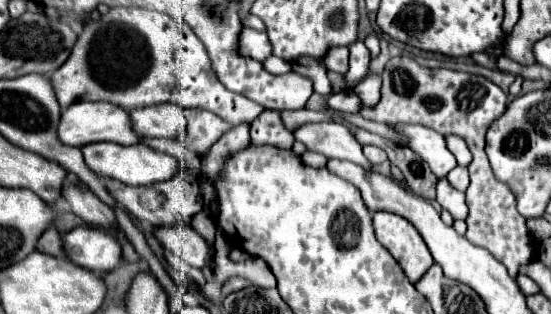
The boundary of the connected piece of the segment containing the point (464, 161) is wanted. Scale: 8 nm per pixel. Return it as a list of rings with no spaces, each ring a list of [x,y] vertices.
[[[453,134],[445,136],[445,140],[447,140],[449,152],[457,158],[457,164],[459,164],[459,166],[469,166],[469,162],[471,162],[471,152],[469,152],[465,140],[459,138],[459,136],[453,136]]]

